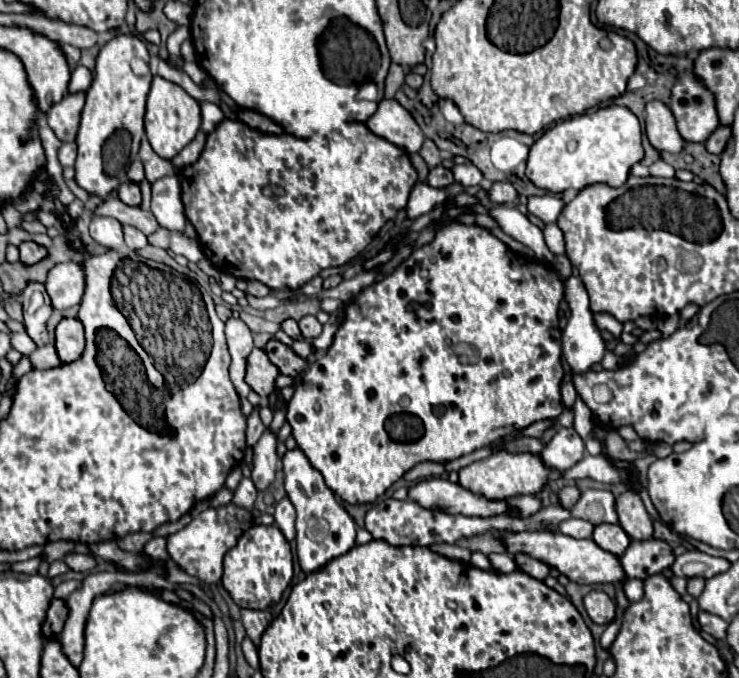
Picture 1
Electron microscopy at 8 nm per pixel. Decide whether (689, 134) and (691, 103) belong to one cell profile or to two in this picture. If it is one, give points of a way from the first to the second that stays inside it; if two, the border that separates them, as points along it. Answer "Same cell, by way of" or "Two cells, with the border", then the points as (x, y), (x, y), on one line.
Same cell, by way of (700, 124)

